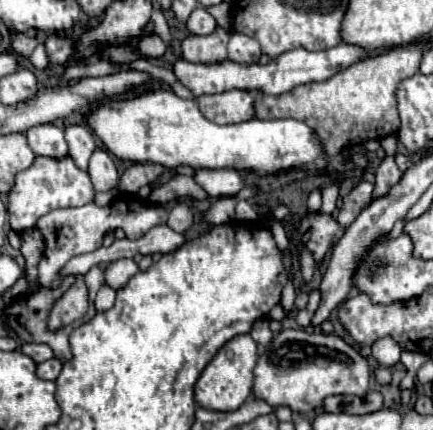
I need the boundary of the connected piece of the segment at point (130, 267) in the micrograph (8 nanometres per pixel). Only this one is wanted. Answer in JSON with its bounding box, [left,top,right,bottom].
[105,258,139,290]

